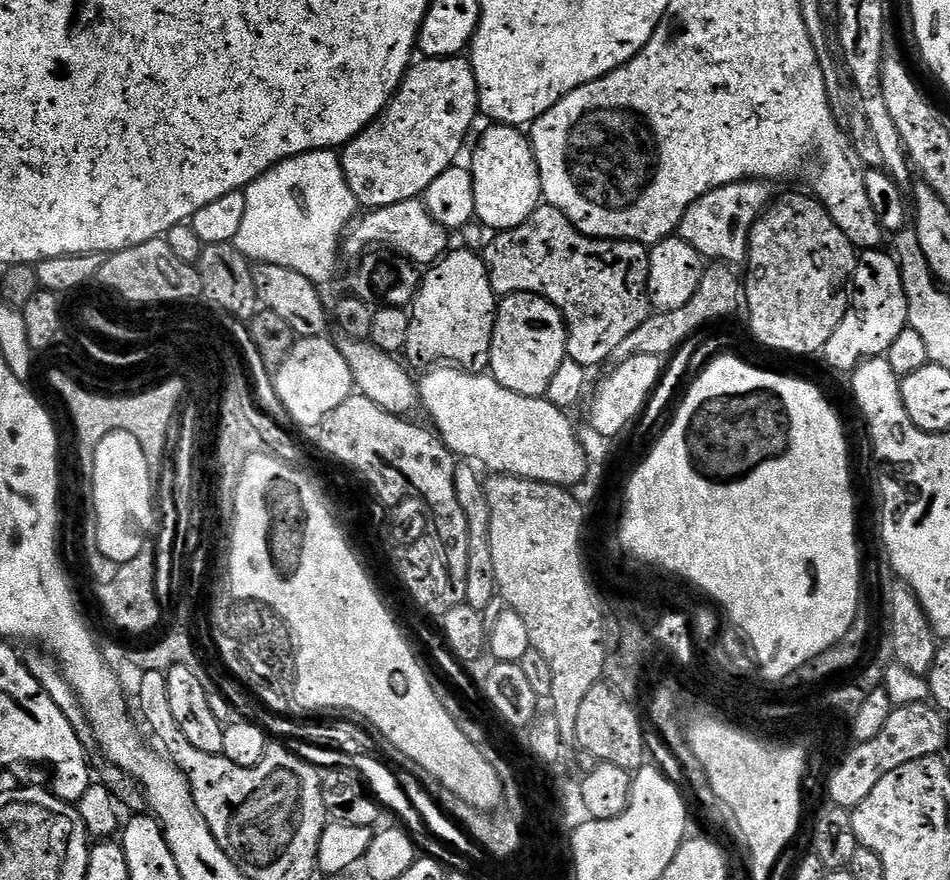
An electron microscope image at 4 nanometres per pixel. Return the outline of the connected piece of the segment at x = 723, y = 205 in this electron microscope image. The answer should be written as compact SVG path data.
M739 180L736 184L727 184L707 192L686 210L678 229L679 239L694 246L694 250L698 250L698 254L704 257L705 261L719 262L729 266L743 265L748 258L748 239L752 233L752 227L773 199L772 192L768 188L771 187L767 183L758 180Z

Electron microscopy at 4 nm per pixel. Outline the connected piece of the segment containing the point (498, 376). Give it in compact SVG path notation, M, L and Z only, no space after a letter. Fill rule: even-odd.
M513 292L499 301L490 346L490 375L506 390L523 396L547 397L550 378L568 355L568 327L554 305L529 292Z

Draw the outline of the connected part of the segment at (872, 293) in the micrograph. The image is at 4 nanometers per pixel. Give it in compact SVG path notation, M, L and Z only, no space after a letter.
M869 248L856 257L856 269L852 271L850 281L850 299L848 309L830 342L826 342L822 359L832 368L844 374L851 373L863 360L873 360L875 356L884 356L894 343L894 338L908 327L906 310L906 290L902 286L902 274L891 251Z

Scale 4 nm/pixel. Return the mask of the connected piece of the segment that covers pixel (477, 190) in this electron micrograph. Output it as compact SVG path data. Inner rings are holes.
M493 123L492 128L488 128L480 136L480 141L476 144L476 149L472 152L472 164L470 171L474 182L474 210L475 219L481 220L486 227L492 228L493 233L505 232L511 228L522 226L526 218L542 203L542 182L538 174L538 162L534 158L531 139L524 136L519 127L510 124Z

